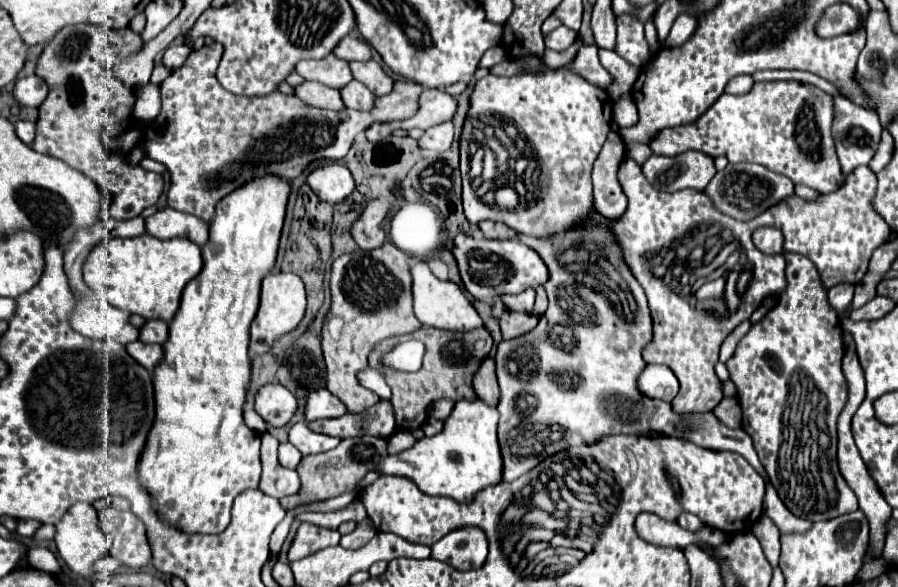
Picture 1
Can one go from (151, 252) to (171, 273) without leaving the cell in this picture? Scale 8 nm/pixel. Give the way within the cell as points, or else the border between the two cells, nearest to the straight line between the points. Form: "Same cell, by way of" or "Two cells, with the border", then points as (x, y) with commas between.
Same cell, by way of (169, 265)

